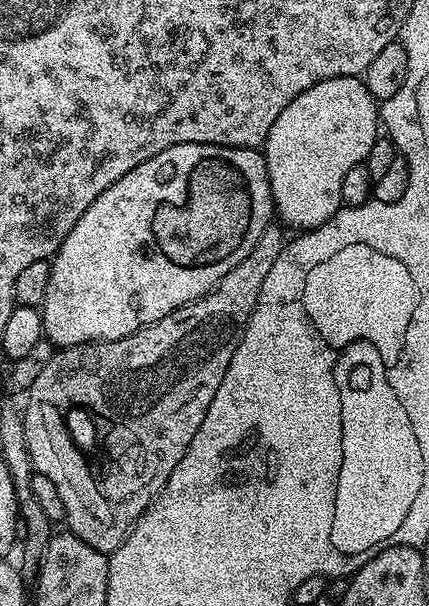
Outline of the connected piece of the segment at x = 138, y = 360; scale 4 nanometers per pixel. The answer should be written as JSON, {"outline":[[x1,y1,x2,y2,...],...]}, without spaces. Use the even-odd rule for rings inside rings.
{"outline":[[277,225,267,226,266,231,260,236,260,240,256,240,256,248,252,248,252,252,248,252,248,256,244,256,244,260,240,260,240,264,236,264,236,268,232,268,232,272,228,272,228,276,220,279,213,290,205,294,204,297,197,298,194,302,180,307,179,310,174,310,168,316,164,316,152,324,142,326,136,332,132,332,120,340,85,342,79,346,67,346,59,349,50,357,48,364,44,364,40,376,36,376,36,384,32,384,28,397,25,399,25,401,27,400,26,410,24,409,22,420,26,433,26,447,30,453,30,460,34,463,35,471,48,476,48,480,52,480,52,484,56,484,56,492,60,496,60,500,64,500,64,512,66,513,64,522,65,525,70,525,69,533,75,538,84,540,84,544,96,548,107,556,113,554,116,548,120,548,122,541,130,535,131,530,138,523,138,517,154,503,158,493,164,488,168,476,172,476,172,468,176,468,176,464,180,464,180,456,184,456,184,452,188,452,188,444,192,444,192,436,196,436,196,428,200,428,200,424,204,420,204,412,208,412,208,404,212,404,212,396,216,396,216,388,220,388,220,380,224,380,224,372,228,372,228,364,232,360,236,348,242,342,250,313,254,311,254,306,258,303,260,287,264,285,268,271,272,269,272,264,276,264,280,252,287,244,287,235,282,235,283,227]]}

